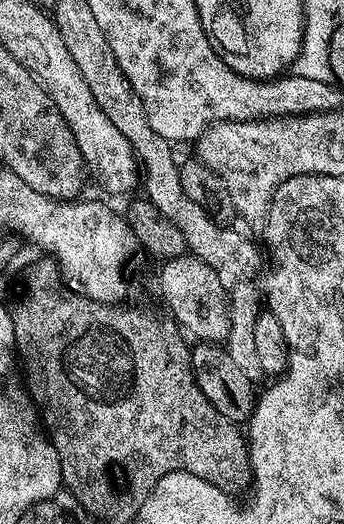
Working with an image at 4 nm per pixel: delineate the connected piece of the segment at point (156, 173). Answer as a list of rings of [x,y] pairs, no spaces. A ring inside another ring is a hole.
[[[149,131],[141,139],[137,139],[134,145],[145,145],[141,149],[135,150],[136,158],[143,168],[145,178],[145,187],[147,183],[148,198],[157,209],[161,209],[164,217],[169,217],[177,229],[181,229],[181,237],[185,237],[187,251],[195,258],[205,261],[217,277],[221,277],[223,286],[228,289],[234,289],[240,285],[246,284],[259,271],[259,251],[246,239],[246,234],[238,235],[235,231],[230,231],[227,225],[220,225],[216,220],[208,215],[207,210],[197,201],[193,201],[185,193],[181,185],[179,176],[180,164],[175,163],[173,145],[165,137],[157,137],[157,133]]]

